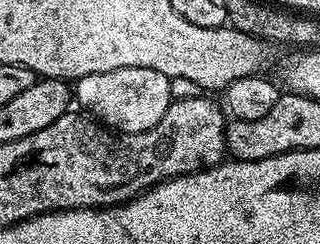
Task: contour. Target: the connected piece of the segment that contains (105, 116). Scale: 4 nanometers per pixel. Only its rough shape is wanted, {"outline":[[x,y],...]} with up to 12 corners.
{"outline":[[151,67],[88,74],[77,106],[123,135],[152,129],[171,102]]}

